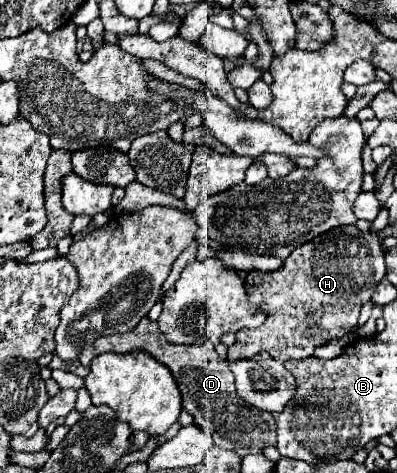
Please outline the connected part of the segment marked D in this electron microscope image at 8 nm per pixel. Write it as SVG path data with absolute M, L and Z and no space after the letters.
M152 320L140 322L132 332L102 336L96 338L92 344L84 344L80 348L80 362L88 366L94 356L102 352L132 352L132 350L146 350L158 362L170 368L176 378L176 384L182 392L182 408L194 416L196 424L212 436L212 442L224 450L232 450L238 456L258 454L264 446L276 444L276 424L272 414L252 408L244 404L234 390L234 376L228 368L228 358L218 356L210 342L196 344L196 346L172 346L164 340L164 334L158 330L158 324Z

